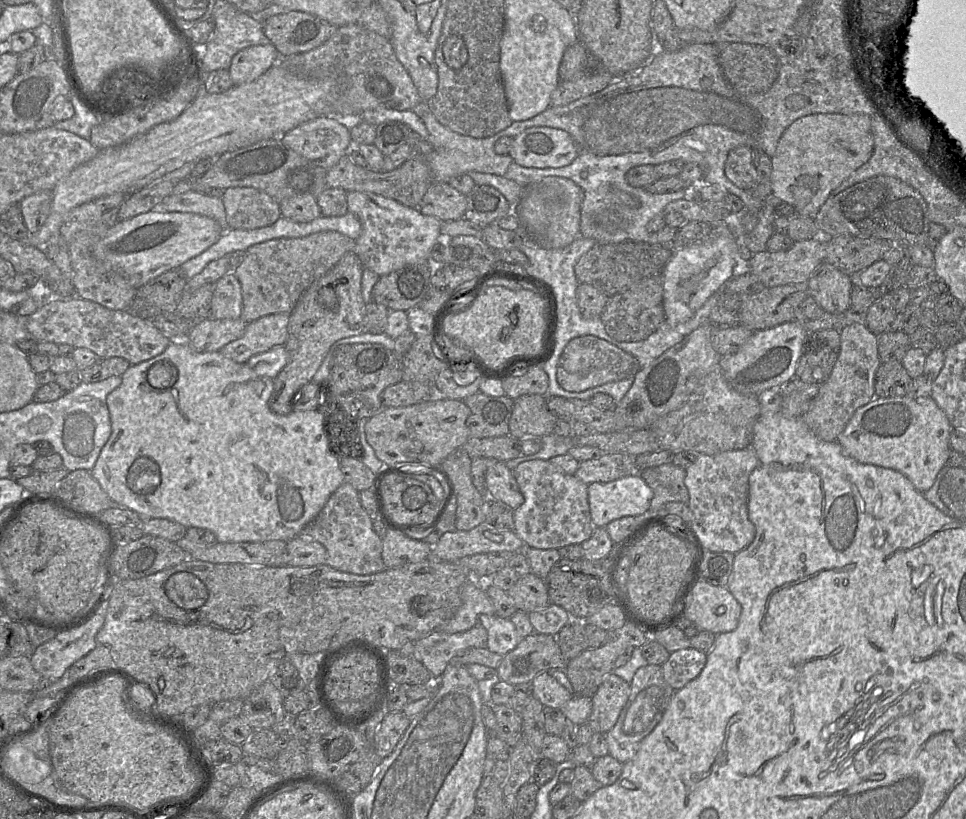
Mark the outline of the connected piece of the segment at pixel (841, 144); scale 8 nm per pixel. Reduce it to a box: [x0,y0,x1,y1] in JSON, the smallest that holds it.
[771,114,873,216]

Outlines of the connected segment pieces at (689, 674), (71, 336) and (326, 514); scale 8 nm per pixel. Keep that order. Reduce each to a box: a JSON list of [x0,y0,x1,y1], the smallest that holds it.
[[661,647,706,690],[26,298,172,365],[301,482,383,575]]

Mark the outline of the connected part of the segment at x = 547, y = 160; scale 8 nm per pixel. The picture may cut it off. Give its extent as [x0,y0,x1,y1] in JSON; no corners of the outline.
[508,126,579,168]

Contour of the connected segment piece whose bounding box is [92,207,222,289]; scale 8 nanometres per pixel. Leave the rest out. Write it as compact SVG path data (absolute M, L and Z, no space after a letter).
M157 207L117 221L95 244L92 255L138 289L166 271L179 269L184 262L215 244L221 235L222 228L212 218L195 213L164 211Z

